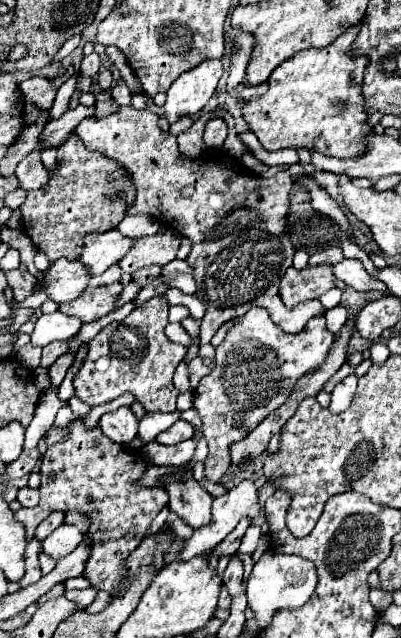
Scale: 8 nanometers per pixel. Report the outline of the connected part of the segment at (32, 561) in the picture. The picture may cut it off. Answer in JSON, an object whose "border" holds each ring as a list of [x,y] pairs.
{"border":[[[31,539],[25,551],[25,575],[21,579],[21,587],[27,587],[31,583],[37,583],[41,579],[41,567],[39,567],[39,551],[41,551],[41,541]]]}

